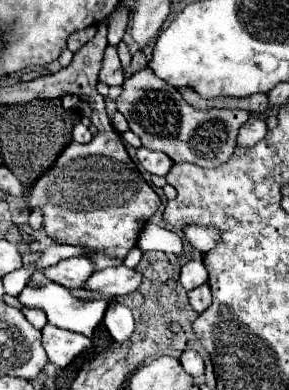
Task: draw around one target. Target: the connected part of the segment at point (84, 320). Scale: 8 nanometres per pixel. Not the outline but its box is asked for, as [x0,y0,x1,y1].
[17,282,109,336]

